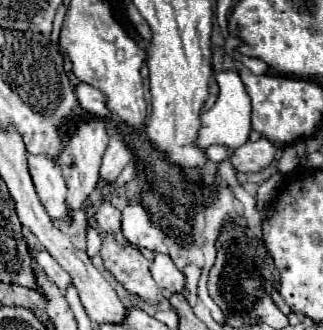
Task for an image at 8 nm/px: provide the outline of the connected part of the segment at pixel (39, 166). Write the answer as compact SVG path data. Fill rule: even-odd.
M28 153L28 171L36 193L52 219L70 219L70 211L66 209L66 183L62 177L62 169L56 157L50 155L30 155Z

